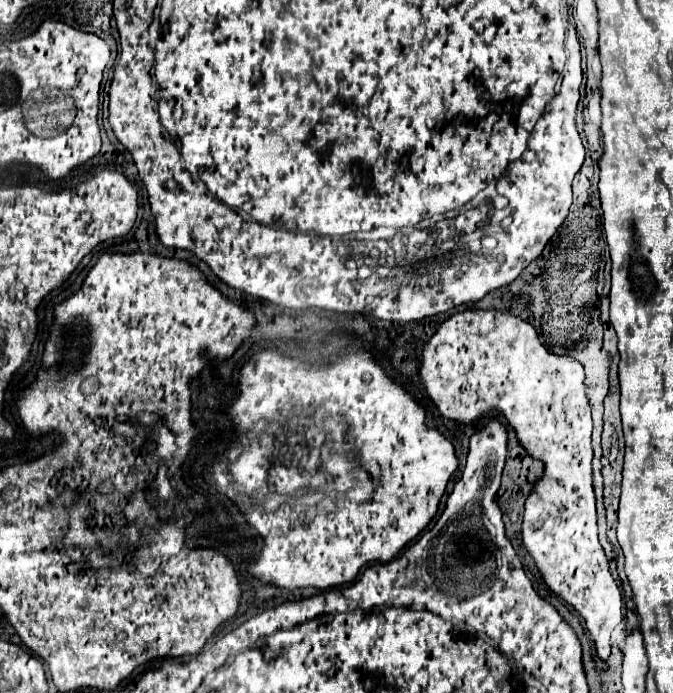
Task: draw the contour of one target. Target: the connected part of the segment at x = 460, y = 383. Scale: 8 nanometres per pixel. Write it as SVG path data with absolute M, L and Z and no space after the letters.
M461 311L451 315L449 319L445 319L439 329L435 331L433 337L429 337L421 349L421 353L417 355L417 373L421 377L421 383L427 391L427 397L433 401L433 405L439 409L441 417L457 421L457 423L465 423L465 425L473 425L477 421L481 421L487 413L495 413L495 415L503 415L507 425L517 433L517 441L519 445L537 461L541 461L545 465L543 475L533 483L531 491L529 491L529 499L525 501L525 515L523 515L523 525L521 525L521 539L525 549L529 551L529 555L533 557L543 581L547 583L547 587L559 597L563 599L567 605L571 605L583 619L585 619L585 627L589 631L589 635L595 641L595 649L601 661L605 661L609 657L609 649L611 649L611 631L623 621L623 591L619 587L619 583L613 579L611 571L609 571L609 559L597 539L597 515L595 515L595 495L593 495L593 479L591 479L591 459L593 459L593 451L591 451L591 407L585 395L585 373L583 373L583 365L579 361L575 361L573 357L567 355L557 355L553 351L549 351L545 347L545 343L541 341L539 333L535 331L535 327L511 313L501 313L501 311Z

